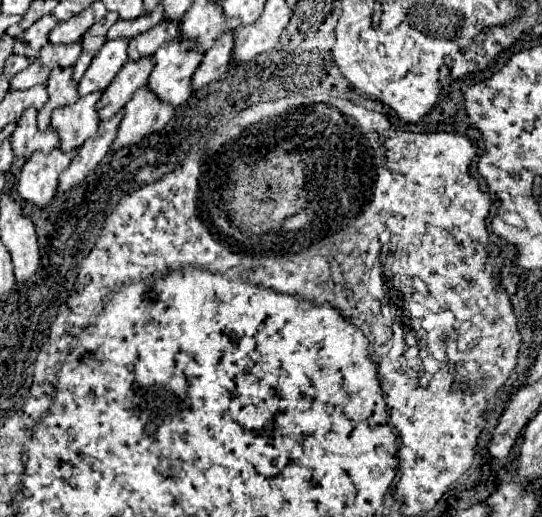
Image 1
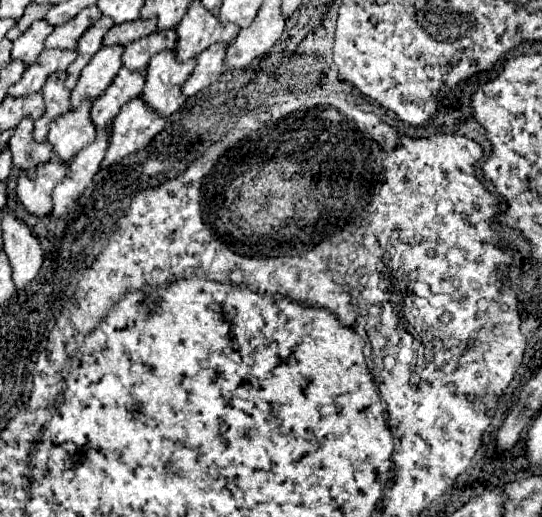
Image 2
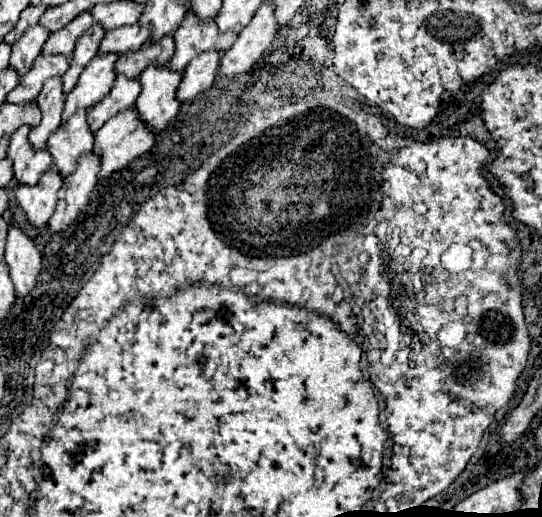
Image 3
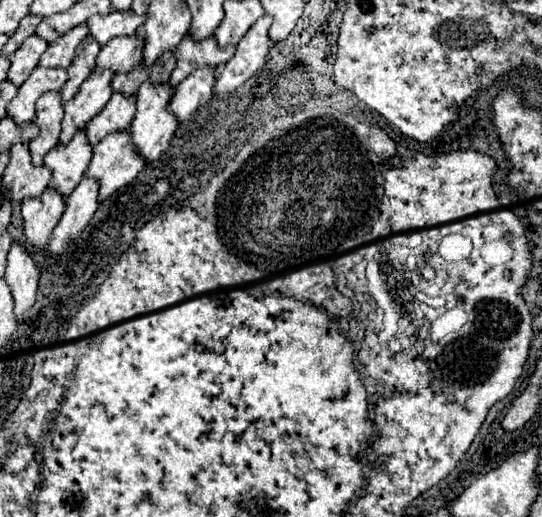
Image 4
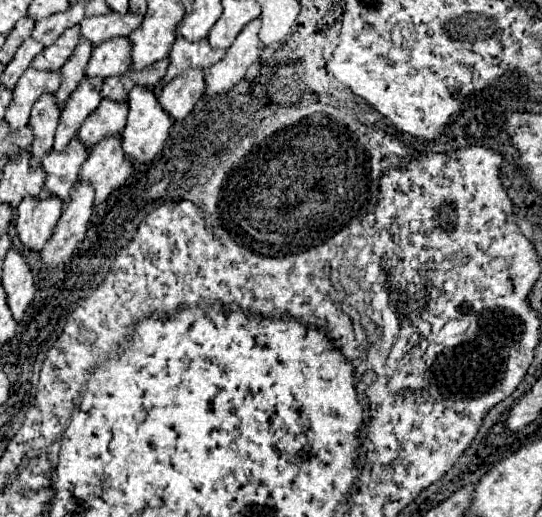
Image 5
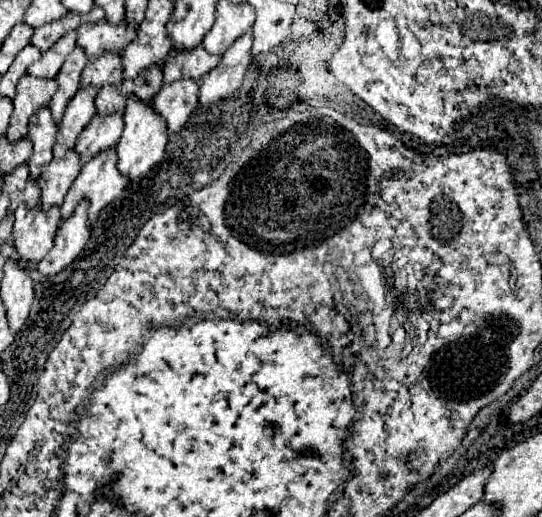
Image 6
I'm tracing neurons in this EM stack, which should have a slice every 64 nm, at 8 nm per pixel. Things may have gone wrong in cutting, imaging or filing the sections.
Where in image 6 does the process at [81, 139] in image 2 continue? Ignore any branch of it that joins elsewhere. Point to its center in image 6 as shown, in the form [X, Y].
[59, 174]

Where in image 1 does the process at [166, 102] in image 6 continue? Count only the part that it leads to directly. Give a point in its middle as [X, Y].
[214, 62]

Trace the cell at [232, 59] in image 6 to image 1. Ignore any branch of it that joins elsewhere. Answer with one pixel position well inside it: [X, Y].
[260, 37]

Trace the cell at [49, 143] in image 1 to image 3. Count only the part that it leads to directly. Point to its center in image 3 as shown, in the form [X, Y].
[28, 166]

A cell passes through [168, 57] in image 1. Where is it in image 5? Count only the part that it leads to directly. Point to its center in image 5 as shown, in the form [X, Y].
[147, 129]

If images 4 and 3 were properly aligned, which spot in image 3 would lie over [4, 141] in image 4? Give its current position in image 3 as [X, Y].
[3, 135]

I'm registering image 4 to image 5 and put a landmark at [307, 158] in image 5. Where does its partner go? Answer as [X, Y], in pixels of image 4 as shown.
[309, 164]

